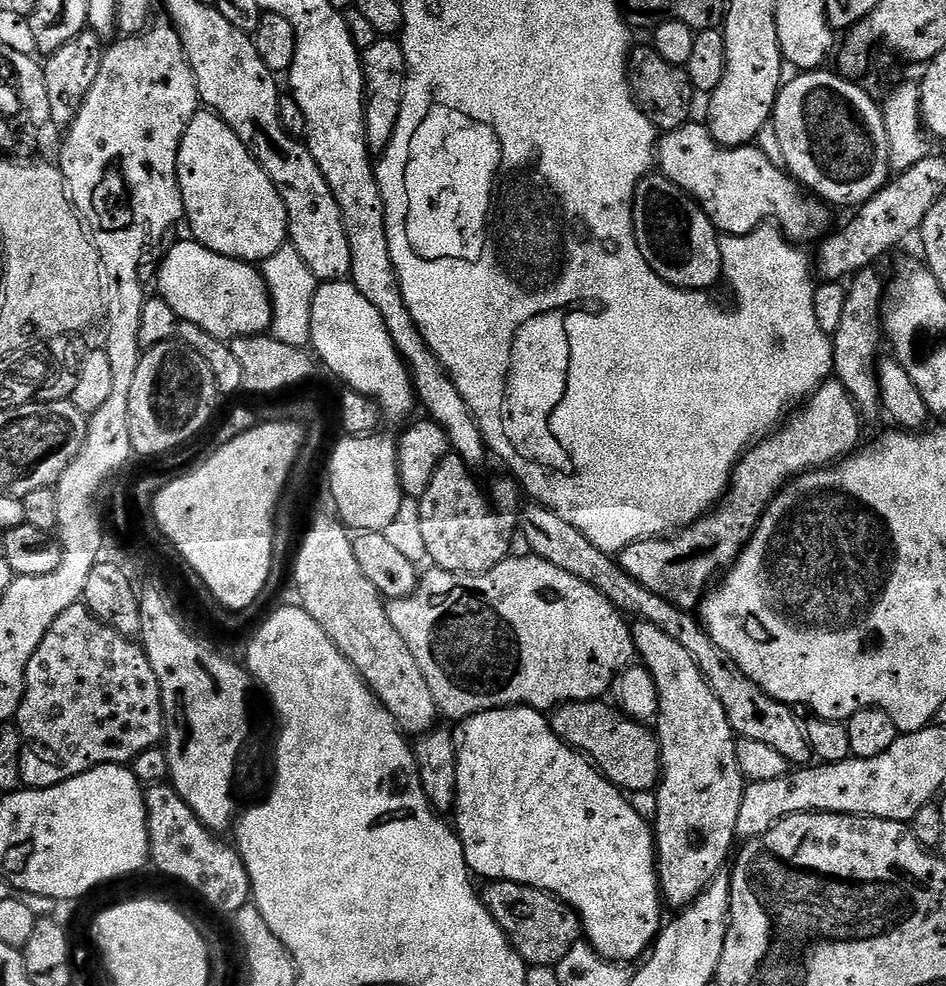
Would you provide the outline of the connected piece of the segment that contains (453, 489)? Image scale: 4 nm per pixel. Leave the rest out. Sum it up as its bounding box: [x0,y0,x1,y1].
[419,454,522,576]

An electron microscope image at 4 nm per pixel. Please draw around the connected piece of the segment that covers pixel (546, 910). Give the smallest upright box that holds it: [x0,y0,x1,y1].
[482,880,581,969]

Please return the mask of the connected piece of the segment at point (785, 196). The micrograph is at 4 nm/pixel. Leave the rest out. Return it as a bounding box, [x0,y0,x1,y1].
[658,122,824,242]

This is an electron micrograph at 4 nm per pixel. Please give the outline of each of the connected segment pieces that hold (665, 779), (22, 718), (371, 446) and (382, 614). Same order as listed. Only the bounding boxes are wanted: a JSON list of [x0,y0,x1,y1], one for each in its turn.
[[631,622,746,910],[14,602,166,789],[328,435,402,533],[292,516,438,734]]

